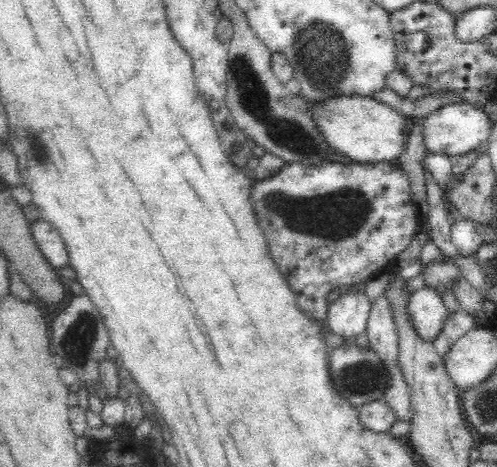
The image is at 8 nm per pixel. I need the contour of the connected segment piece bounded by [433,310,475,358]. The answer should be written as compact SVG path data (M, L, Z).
M459 310L451 312L442 323L442 328L433 341L436 353L444 358L446 352L450 350L450 346L458 340L463 334L466 334L470 328L475 326L472 315L468 315L466 311Z

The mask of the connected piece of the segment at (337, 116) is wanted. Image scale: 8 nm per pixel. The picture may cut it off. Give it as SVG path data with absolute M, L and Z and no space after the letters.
M340 94L322 102L310 102L307 111L328 146L356 162L397 164L397 158L406 149L405 124L408 117L374 97Z

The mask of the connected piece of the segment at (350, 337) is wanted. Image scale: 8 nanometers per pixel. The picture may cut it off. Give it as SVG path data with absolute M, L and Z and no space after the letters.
M361 292L341 294L328 306L326 323L334 334L341 336L345 342L354 341L366 332L366 322L372 303Z

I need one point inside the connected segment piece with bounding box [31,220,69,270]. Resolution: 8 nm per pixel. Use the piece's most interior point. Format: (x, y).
(49, 241)

